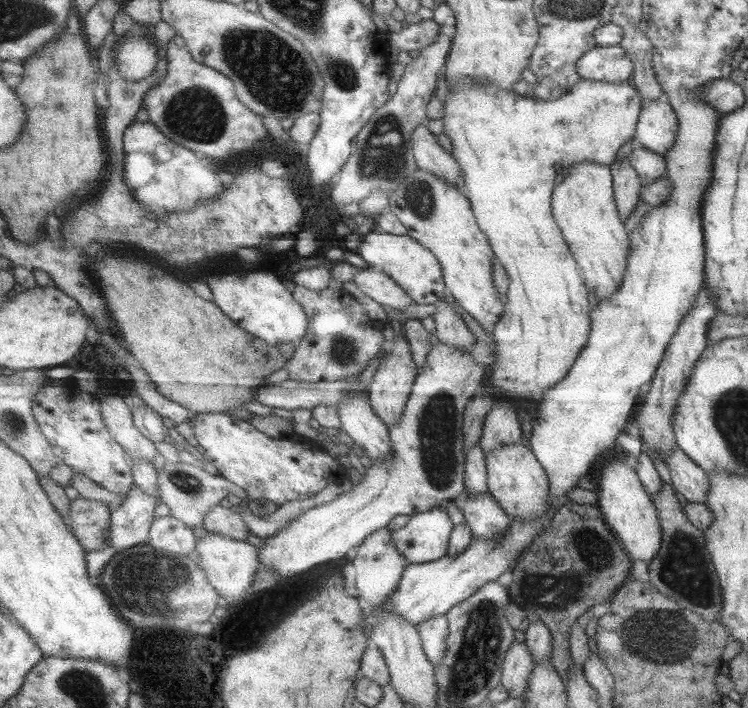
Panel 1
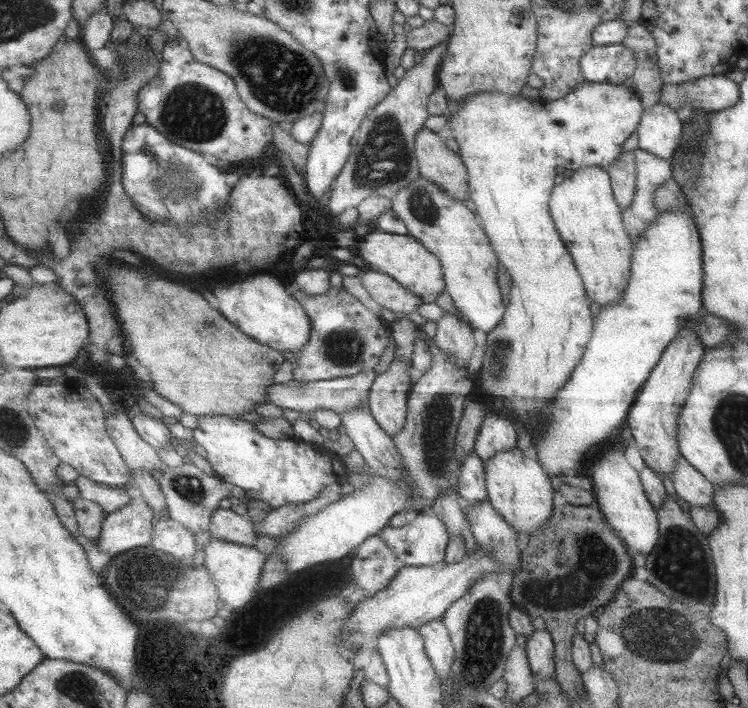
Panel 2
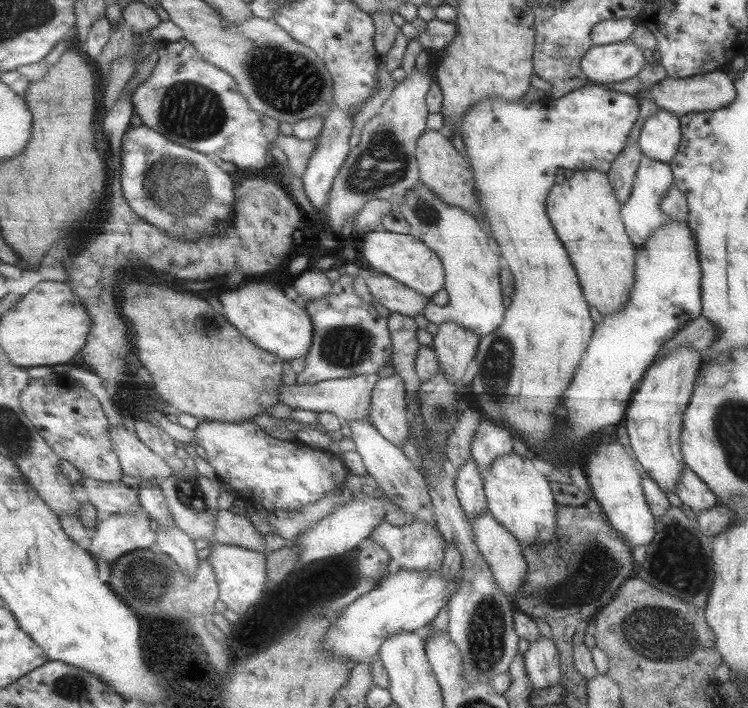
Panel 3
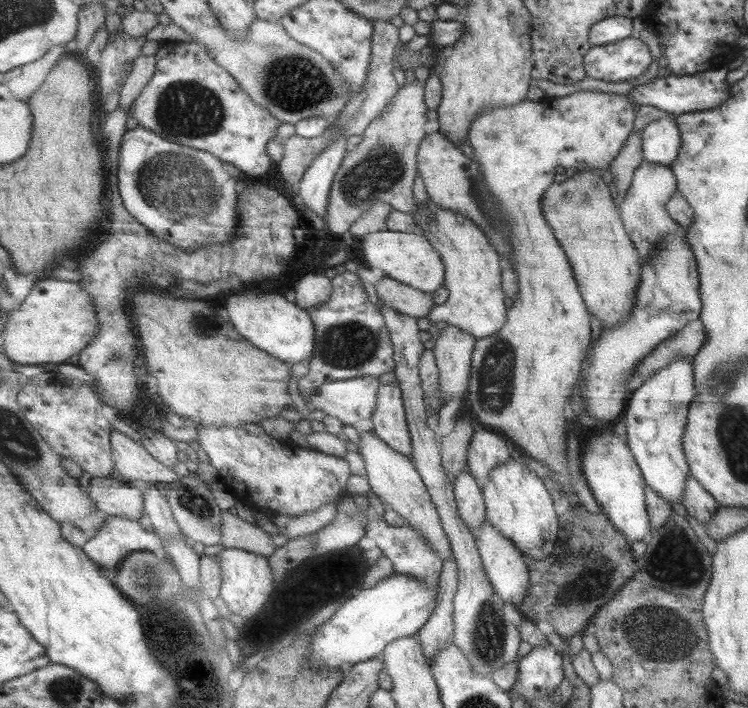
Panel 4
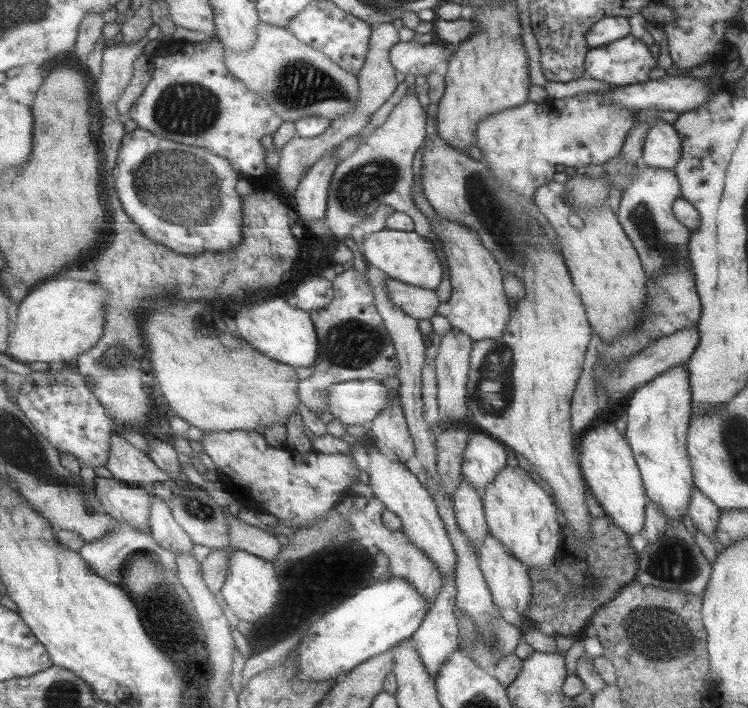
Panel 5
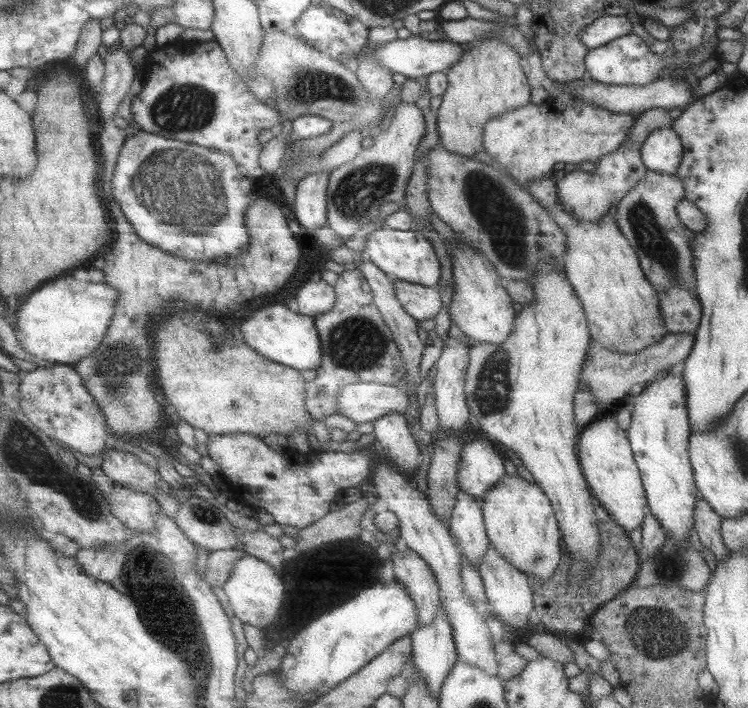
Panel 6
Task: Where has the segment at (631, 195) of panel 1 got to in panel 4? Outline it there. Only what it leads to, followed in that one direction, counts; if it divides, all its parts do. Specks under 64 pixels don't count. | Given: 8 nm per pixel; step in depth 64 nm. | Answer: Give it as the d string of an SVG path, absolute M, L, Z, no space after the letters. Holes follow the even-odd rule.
M632 130L609 166L611 182L617 189L619 199L624 196L627 188L629 188L633 170L641 164L642 160L640 132L635 133Z

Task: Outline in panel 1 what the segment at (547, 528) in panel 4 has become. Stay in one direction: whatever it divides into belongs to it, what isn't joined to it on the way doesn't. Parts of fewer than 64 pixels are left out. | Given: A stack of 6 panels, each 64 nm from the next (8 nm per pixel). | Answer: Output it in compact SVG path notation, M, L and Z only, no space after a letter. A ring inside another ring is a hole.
M523 442L507 444L497 448L488 455L488 488L501 507L509 513L509 520L535 519L547 511L549 505L549 483L545 478L544 469L539 466L540 461L533 458L529 447Z

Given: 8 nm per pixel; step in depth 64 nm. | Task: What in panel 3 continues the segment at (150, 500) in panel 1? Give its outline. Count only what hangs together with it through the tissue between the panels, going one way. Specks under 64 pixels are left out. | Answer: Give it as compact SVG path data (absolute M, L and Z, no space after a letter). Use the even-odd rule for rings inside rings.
M137 507L133 513L119 513L110 516L107 520L99 521L97 530L91 534L92 542L88 548L91 555L104 559L113 567L123 555L135 549L156 549L157 533L151 530L151 516L141 507Z

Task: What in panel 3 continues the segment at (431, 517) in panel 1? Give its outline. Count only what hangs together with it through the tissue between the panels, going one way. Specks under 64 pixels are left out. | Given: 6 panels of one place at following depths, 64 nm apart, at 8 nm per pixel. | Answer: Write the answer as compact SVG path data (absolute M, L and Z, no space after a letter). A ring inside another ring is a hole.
M383 520L373 532L371 538L381 543L389 553L395 564L395 569L413 569L417 571L441 571L446 557L448 541L438 525L429 525L425 521L415 521L405 526L395 526Z

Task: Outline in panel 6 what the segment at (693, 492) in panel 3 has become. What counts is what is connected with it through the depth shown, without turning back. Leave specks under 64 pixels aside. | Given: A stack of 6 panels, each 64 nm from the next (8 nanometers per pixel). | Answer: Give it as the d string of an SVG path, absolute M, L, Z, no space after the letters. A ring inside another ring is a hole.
M697 494L693 505L693 525L701 545L709 549L717 561L723 561L729 551L721 540L721 517L709 507L709 503Z

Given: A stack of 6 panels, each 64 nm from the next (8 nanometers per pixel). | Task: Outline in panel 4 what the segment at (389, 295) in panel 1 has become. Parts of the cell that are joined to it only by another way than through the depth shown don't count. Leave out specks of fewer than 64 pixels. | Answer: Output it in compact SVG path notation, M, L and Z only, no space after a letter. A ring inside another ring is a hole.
M385 276L372 285L381 303L399 310L401 314L421 318L429 316L435 306L433 293L423 292L400 280Z

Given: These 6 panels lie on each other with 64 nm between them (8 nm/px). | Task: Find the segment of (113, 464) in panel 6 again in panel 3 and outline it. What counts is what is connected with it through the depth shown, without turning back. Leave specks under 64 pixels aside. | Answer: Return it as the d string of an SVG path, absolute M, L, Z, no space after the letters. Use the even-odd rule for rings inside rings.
M123 419L124 425L112 427L112 442L119 455L124 474L129 477L161 481L170 478L173 468L163 457L157 455L132 429L131 421Z

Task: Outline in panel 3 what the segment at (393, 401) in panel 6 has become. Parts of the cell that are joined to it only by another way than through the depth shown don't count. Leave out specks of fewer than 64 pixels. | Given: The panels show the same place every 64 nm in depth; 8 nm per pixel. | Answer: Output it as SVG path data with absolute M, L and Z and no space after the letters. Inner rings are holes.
M363 374L353 377L345 377L321 381L315 384L283 385L279 392L279 399L283 405L291 409L302 409L313 412L333 412L342 418L343 422L363 419L371 414L372 395L375 385L381 379L379 374Z

